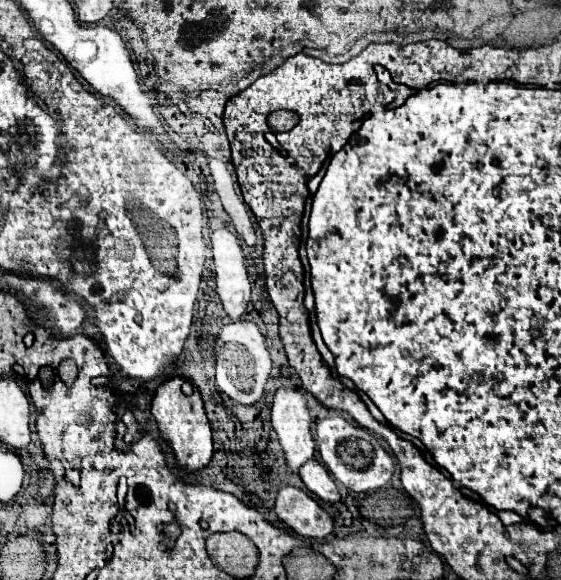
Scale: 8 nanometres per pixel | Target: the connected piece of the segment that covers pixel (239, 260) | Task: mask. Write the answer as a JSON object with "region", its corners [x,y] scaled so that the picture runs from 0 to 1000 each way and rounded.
{"region":[[[385,395],[378,402],[378,433],[389,488],[385,502],[406,547],[424,553],[439,540],[439,526],[446,522],[449,505],[449,491],[442,484],[442,457],[424,409],[406,395]]]}

